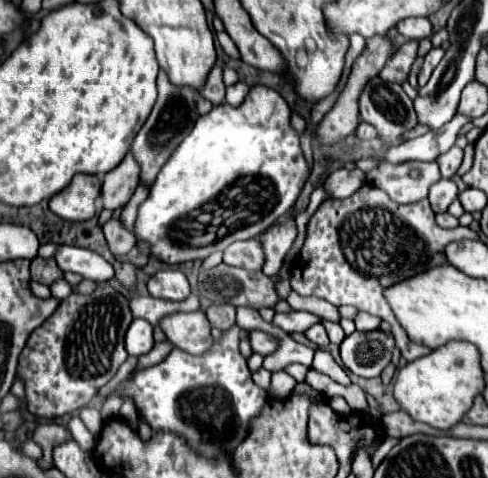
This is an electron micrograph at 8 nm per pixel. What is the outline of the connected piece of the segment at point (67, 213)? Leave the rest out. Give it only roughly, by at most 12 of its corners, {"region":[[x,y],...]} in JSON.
{"region":[[76,175],[50,199],[50,211],[66,221],[96,215],[100,181]]}

